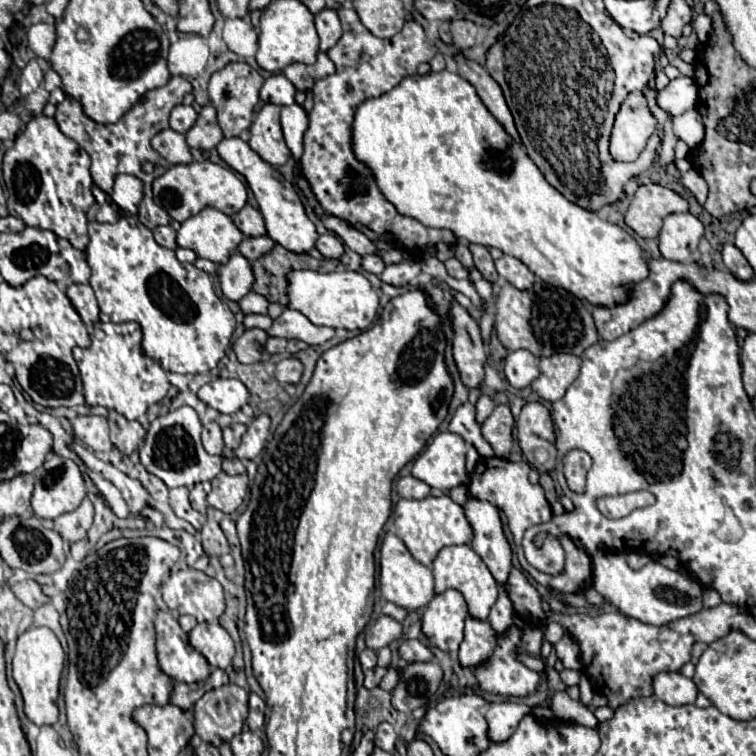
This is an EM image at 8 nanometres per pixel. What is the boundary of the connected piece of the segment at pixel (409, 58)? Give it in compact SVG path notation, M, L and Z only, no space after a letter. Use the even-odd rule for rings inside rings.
M337 10L343 36L327 52L337 72L323 80L317 80L313 86L313 110L309 112L309 128L305 132L305 152L301 158L301 170L311 184L321 206L327 214L347 220L351 226L363 230L373 242L391 240L405 246L413 256L421 254L421 248L437 245L439 242L455 242L455 236L449 230L433 230L423 226L413 218L401 216L393 204L381 198L377 184L373 182L371 170L357 162L351 150L351 122L355 108L367 98L377 98L391 88L395 88L403 78L415 76L421 62L429 62L435 56L435 46L423 32L419 22L405 22L403 30L393 38L373 36L357 18L353 10Z

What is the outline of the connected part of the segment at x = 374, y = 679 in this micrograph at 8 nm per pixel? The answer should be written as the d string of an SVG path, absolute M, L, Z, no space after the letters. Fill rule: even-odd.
M383 668L367 670L367 672L365 672L365 682L363 682L363 686L365 686L367 690L373 690L375 686L379 686L379 682L381 682L383 674L385 674L385 670L383 670Z

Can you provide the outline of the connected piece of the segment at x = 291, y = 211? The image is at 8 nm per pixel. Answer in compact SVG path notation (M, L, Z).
M223 138L217 144L217 152L219 156L239 174L243 174L255 194L255 200L259 204L259 210L263 214L265 226L267 226L267 236L271 236L277 244L281 244L283 248L295 252L295 254L307 254L309 250L315 248L315 242L319 238L315 224L307 218L303 202L299 198L299 194L295 192L293 184L287 182L273 166L269 166L265 160L261 160L261 156L257 152L253 152L249 148L247 142L243 142L241 138Z

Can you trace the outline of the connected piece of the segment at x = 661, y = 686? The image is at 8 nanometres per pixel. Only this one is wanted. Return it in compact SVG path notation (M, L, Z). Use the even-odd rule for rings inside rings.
M659 672L653 676L653 694L669 706L693 704L697 692L695 682L681 672Z

